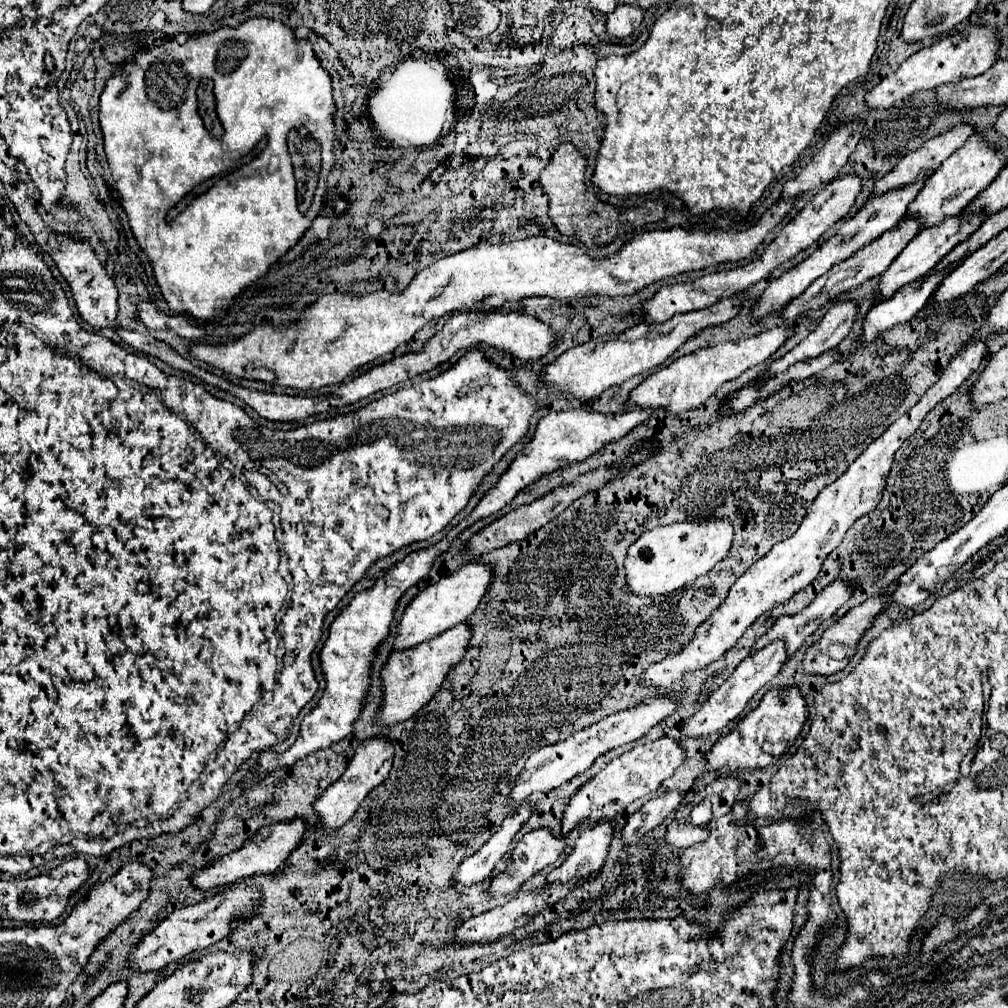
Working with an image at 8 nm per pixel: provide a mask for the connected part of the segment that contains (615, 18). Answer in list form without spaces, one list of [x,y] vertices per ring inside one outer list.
[[[619,4],[615,12],[607,16],[607,32],[615,38],[631,36],[643,20],[643,10],[639,6],[623,6]]]

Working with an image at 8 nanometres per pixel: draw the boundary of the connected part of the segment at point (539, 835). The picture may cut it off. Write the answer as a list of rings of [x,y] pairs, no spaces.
[[[539,828],[535,832],[525,834],[513,850],[513,862],[509,864],[509,870],[493,876],[489,894],[499,896],[517,892],[519,886],[533,874],[555,864],[555,860],[563,854],[565,846],[565,838],[553,836],[549,828]]]

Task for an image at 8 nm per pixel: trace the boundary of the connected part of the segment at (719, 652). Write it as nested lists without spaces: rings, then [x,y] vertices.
[[[983,340],[969,344],[969,348],[965,346],[965,350],[961,350],[959,356],[955,356],[949,366],[943,370],[941,378],[937,384],[933,384],[925,396],[919,400],[919,404],[915,408],[911,408],[905,416],[901,416],[899,420],[895,420],[891,424],[891,428],[885,430],[885,434],[881,434],[849,468],[843,476],[839,476],[833,484],[829,484],[827,488],[823,488],[819,492],[819,496],[815,498],[815,502],[809,506],[799,530],[783,540],[777,542],[767,556],[763,556],[761,560],[757,560],[729,590],[727,600],[697,628],[695,638],[689,642],[689,646],[685,646],[681,652],[667,656],[665,660],[653,664],[651,668],[647,668],[647,672],[643,674],[643,682],[647,686],[661,686],[661,688],[669,688],[671,684],[675,684],[677,680],[681,680],[681,676],[685,672],[695,672],[701,670],[705,666],[709,666],[711,662],[719,660],[739,638],[741,634],[767,610],[771,610],[773,606],[787,602],[795,592],[807,588],[817,574],[821,572],[823,560],[841,544],[845,532],[853,526],[853,522],[865,514],[869,514],[871,510],[875,510],[875,506],[879,504],[883,490],[885,490],[885,480],[887,474],[891,470],[893,464],[893,456],[899,450],[899,446],[917,432],[921,420],[927,416],[929,410],[933,410],[939,402],[943,402],[947,396],[955,394],[959,390],[959,386],[981,366],[981,360],[987,352],[987,344]]]

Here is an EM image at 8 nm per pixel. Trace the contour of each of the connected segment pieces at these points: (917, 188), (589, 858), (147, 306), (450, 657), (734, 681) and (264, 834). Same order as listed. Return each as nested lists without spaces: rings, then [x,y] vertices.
[[[927,174],[925,178],[921,178],[921,180],[913,182],[913,184],[907,184],[907,186],[903,186],[903,188],[889,190],[889,192],[885,192],[885,196],[883,196],[883,194],[881,194],[881,196],[873,196],[853,218],[845,220],[845,222],[839,226],[837,234],[833,234],[825,244],[821,244],[821,248],[817,248],[809,258],[805,258],[805,260],[803,260],[801,264],[797,264],[795,268],[787,270],[781,278],[769,282],[769,288],[763,292],[763,296],[761,296],[759,302],[755,304],[753,318],[761,318],[761,316],[765,316],[765,314],[771,312],[771,310],[781,310],[787,302],[791,302],[793,298],[797,298],[799,294],[803,294],[805,288],[807,288],[811,282],[815,282],[819,276],[823,276],[833,264],[849,258],[851,254],[855,254],[857,250],[861,250],[863,246],[867,246],[869,242],[873,242],[877,236],[881,236],[883,232],[891,230],[893,226],[897,226],[897,222],[907,214],[909,204],[917,198],[917,194],[921,192],[921,188],[923,188],[925,182],[929,180],[929,176],[931,176],[931,174]]]
[[[603,820],[583,830],[573,850],[569,852],[567,860],[547,876],[547,884],[565,882],[573,876],[589,876],[589,872],[601,870],[611,846],[613,830],[615,830],[615,822],[611,820]]]
[[[139,302],[137,306],[137,316],[139,320],[149,328],[149,330],[165,330],[169,316],[159,312],[151,302]]]
[[[461,622],[441,634],[437,634],[435,638],[429,638],[413,648],[405,648],[405,650],[395,650],[381,676],[383,676],[383,706],[381,712],[377,714],[377,724],[381,726],[393,726],[397,722],[403,722],[407,718],[411,718],[413,714],[417,714],[423,706],[427,706],[431,702],[431,698],[439,692],[439,688],[443,686],[447,674],[451,672],[451,668],[455,668],[469,646],[471,640],[471,624]]]
[[[775,640],[769,642],[767,646],[763,646],[761,650],[757,650],[755,654],[747,656],[735,670],[733,674],[713,692],[713,696],[703,704],[703,708],[685,722],[685,730],[683,730],[683,738],[701,738],[701,736],[709,736],[713,732],[721,732],[731,720],[735,720],[745,706],[749,704],[749,700],[757,694],[759,688],[763,688],[771,678],[775,678],[781,670],[781,666],[789,660],[787,656],[787,648],[783,640]]]
[[[293,818],[291,822],[277,822],[277,824],[263,826],[257,830],[257,834],[253,838],[249,838],[245,842],[243,848],[215,860],[211,866],[207,866],[203,870],[197,870],[191,876],[191,882],[203,890],[209,890],[209,888],[231,884],[231,882],[237,882],[243,878],[251,878],[251,876],[259,876],[259,874],[271,874],[277,868],[281,868],[281,864],[285,864],[289,854],[301,844],[305,832],[307,832],[307,822],[303,818]]]

